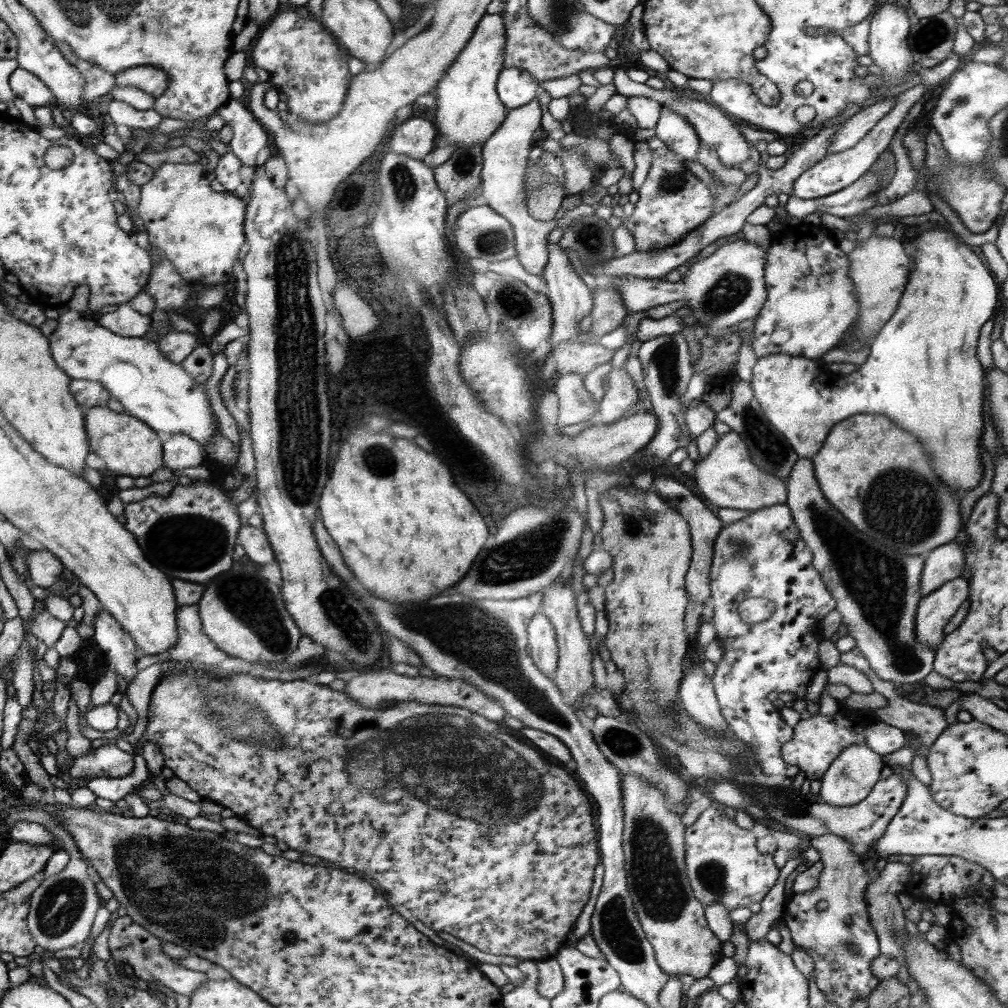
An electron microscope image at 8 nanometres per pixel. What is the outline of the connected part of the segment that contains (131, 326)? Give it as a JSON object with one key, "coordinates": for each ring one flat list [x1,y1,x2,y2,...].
{"coordinates":[[129,302,122,303,113,312,103,314,97,323,116,336,128,338,146,337,152,328,151,315,133,310]]}

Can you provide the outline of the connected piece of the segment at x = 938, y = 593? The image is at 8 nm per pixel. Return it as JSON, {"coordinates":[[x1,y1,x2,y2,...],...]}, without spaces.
{"coordinates":[[959,576,924,596,915,616,915,633,919,643,936,650,944,639,943,628,968,599,970,583]]}

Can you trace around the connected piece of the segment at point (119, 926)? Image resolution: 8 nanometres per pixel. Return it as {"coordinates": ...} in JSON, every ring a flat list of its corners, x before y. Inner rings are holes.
{"coordinates":[[125,915,113,920,110,930,110,938,108,938,110,954,120,971,124,964,129,964,132,974,138,976,138,978,146,982,160,982,166,988,189,997,195,988,198,988,200,984,208,979,206,973,188,970,180,966,177,959,170,958,162,951,163,942,150,934,146,928,142,928,140,924,136,924,130,916]]}

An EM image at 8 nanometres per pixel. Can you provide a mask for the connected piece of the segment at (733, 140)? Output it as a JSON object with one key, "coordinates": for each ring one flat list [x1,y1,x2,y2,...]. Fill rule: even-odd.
{"coordinates":[[673,93,668,100,661,102,662,105,669,105,669,108,678,114,681,114,688,123,696,129,697,137,711,148,715,148,718,158,726,167,737,168,737,164,748,160,751,155,751,146,746,141,740,130,734,126,731,116,725,114,720,108,715,105,700,101,697,99,690,99,689,97,682,97,676,101,676,95]]}

